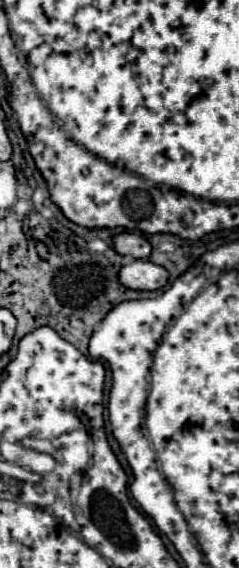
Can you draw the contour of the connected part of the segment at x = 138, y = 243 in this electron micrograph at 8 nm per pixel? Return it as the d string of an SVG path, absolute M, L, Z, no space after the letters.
M121 232L113 238L113 248L121 256L131 256L135 260L145 260L151 254L151 244L137 234L131 232Z

